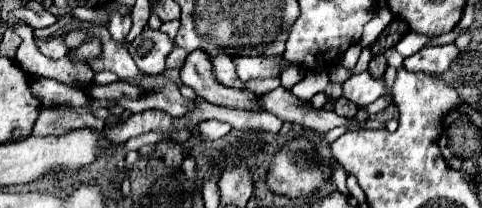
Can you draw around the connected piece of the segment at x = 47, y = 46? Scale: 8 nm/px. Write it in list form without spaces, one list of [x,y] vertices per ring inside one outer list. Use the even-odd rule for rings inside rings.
[[[58,35],[54,39],[36,41],[36,45],[38,45],[40,53],[46,55],[46,57],[50,57],[50,59],[62,59],[68,53],[68,49],[64,45],[64,35]]]

